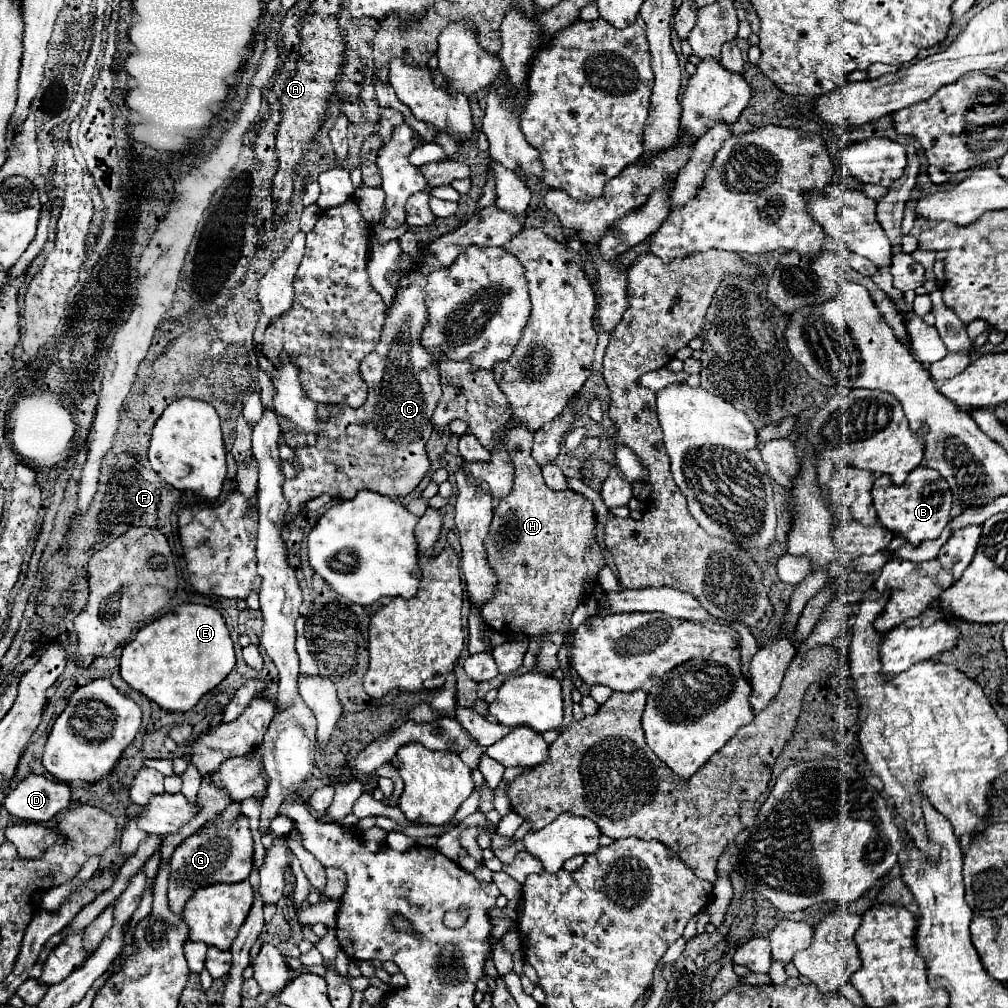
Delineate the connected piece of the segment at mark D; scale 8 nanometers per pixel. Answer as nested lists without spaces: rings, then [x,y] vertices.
[[[30,774],[4,800],[4,808],[18,820],[48,822],[68,808],[70,788],[66,784]]]

